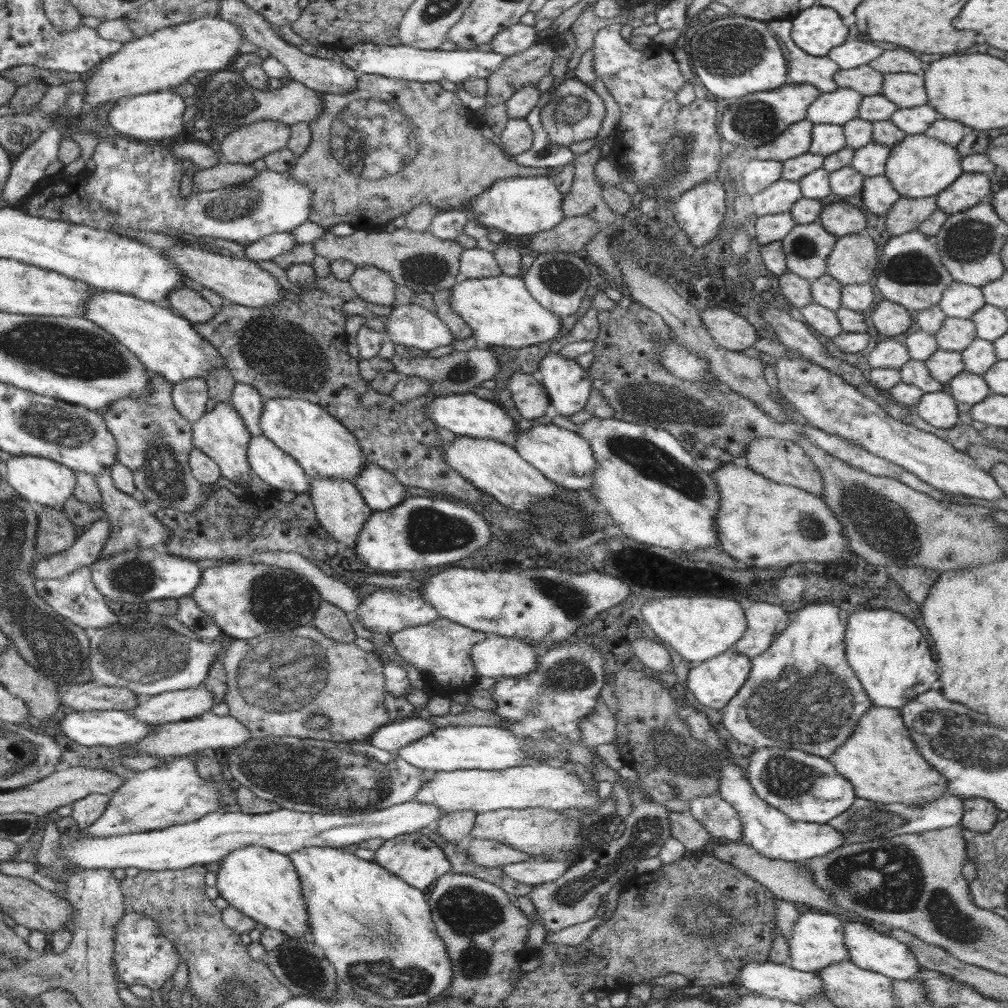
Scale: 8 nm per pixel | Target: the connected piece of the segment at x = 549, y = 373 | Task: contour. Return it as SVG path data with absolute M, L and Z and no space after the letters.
M549 352L539 364L540 379L548 391L550 404L559 415L578 414L586 406L591 390L591 374L578 365L575 359L565 358L559 352Z

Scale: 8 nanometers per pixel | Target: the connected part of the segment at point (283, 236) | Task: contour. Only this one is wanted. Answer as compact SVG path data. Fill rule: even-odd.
M281 232L256 240L252 245L245 247L244 252L248 260L272 261L275 257L292 251L292 248L296 248L296 246L300 246L300 244L296 243L290 232Z

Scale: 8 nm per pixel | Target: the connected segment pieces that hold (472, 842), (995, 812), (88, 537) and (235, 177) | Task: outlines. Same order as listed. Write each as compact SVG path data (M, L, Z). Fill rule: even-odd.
M469 838L464 844L467 855L478 866L494 868L504 864L526 862L534 859L531 854L520 852L507 844L490 839Z
M984 798L963 800L963 819L961 825L976 832L988 832L998 818L1001 810Z
M94 521L81 529L72 546L62 552L41 555L31 568L36 579L62 578L78 570L81 566L89 566L101 556L101 550L108 538L111 525L106 521Z
M221 161L208 169L195 168L192 172L192 186L198 192L215 192L224 187L234 187L252 179L258 172L252 165Z

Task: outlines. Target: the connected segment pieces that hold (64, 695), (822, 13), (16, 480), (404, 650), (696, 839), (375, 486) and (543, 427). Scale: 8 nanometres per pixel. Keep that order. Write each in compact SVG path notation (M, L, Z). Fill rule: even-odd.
M91 681L84 684L58 688L58 696L64 707L80 711L129 711L142 700L126 688L105 686Z
M814 4L791 20L791 37L806 54L826 57L831 48L840 46L849 36L840 15L827 6Z
M30 455L7 456L3 462L3 476L6 482L26 500L40 502L46 506L62 506L76 488L74 471L49 458Z
M439 616L430 624L408 627L392 633L390 641L404 661L414 665L420 673L426 673L425 689L430 696L450 696L457 691L467 691L476 683L479 675L470 662L470 651L477 642L482 642L485 638L485 632L472 630Z
M670 811L667 817L671 836L679 840L687 850L704 849L707 844L715 840L690 812Z
M366 462L354 484L373 511L390 510L408 497L407 486L382 467Z
M548 422L518 433L513 447L518 451L520 458L524 458L530 465L535 466L549 481L555 482L558 486L568 490L582 490L582 488L591 490L593 488L596 460L592 454L592 447L578 433Z

